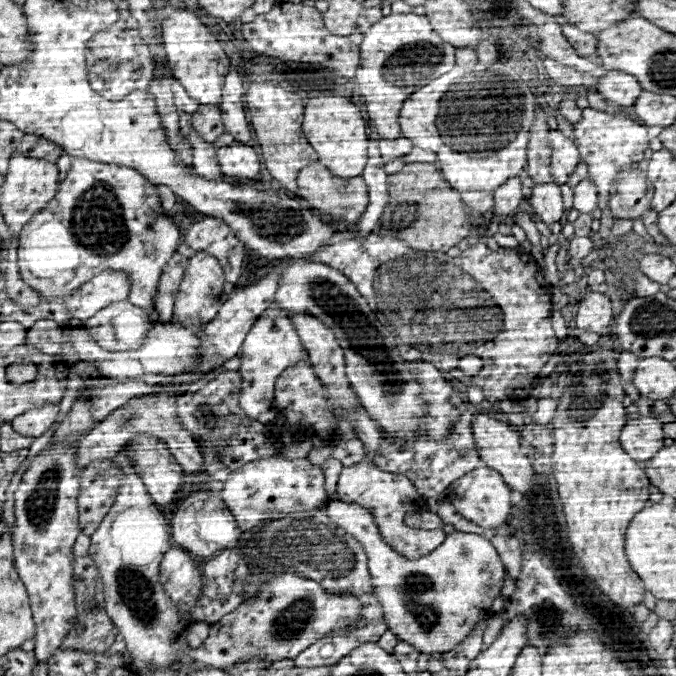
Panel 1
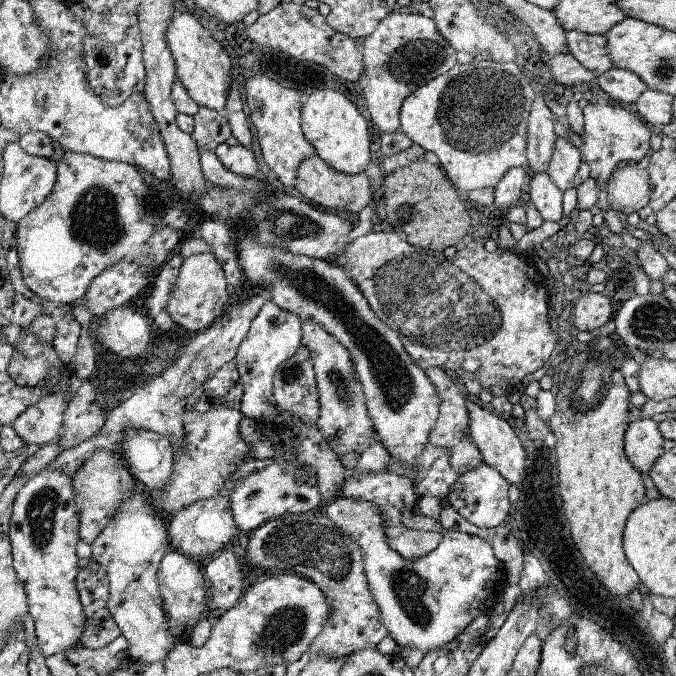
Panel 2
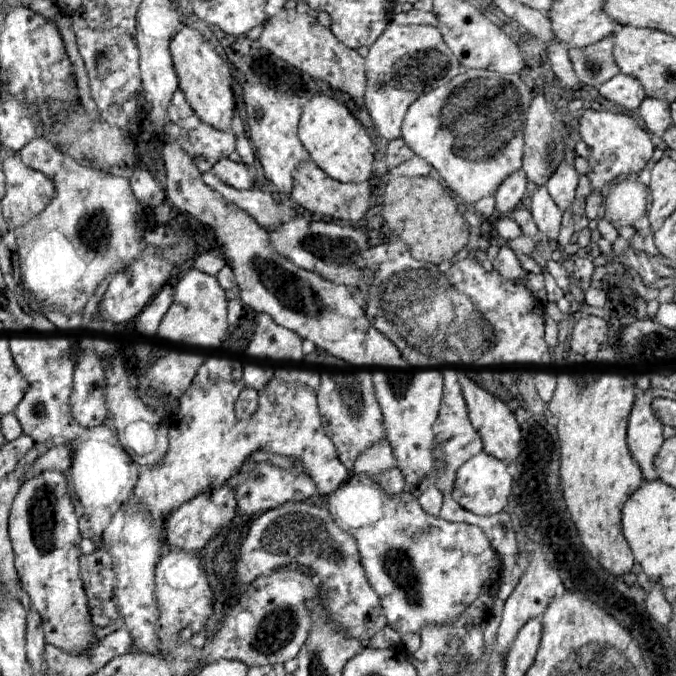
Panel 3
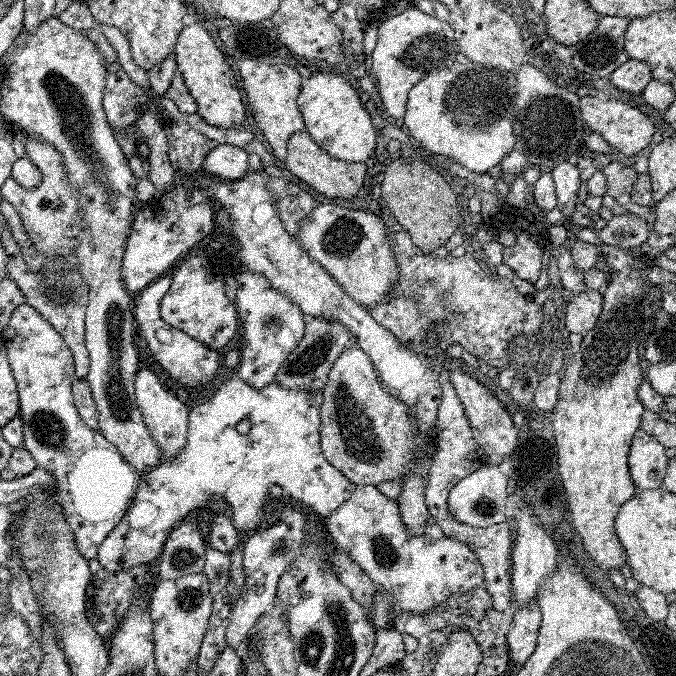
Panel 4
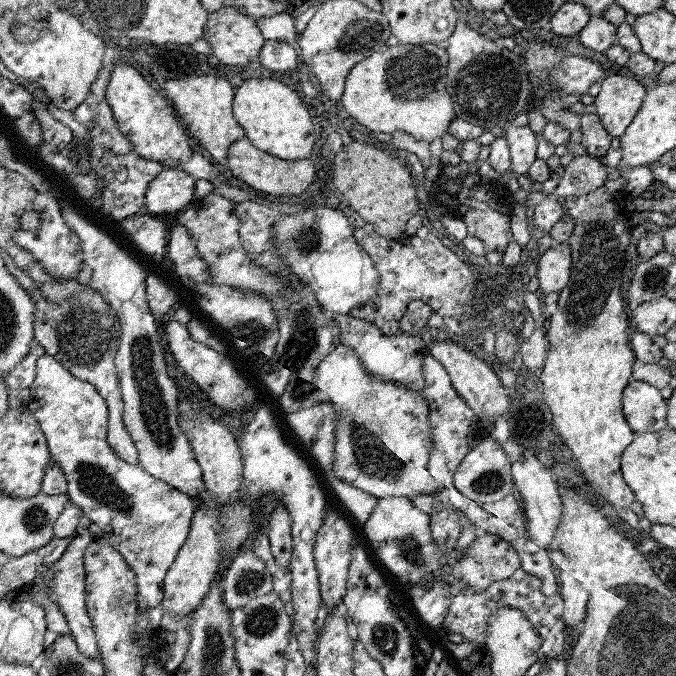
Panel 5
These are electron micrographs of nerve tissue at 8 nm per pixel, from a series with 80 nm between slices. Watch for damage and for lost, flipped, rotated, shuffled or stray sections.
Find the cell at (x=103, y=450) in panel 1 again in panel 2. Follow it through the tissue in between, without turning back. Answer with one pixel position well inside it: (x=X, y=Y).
(x=160, y=407)

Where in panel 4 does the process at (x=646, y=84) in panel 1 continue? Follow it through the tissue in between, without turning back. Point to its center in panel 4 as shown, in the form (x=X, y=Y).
(x=663, y=39)

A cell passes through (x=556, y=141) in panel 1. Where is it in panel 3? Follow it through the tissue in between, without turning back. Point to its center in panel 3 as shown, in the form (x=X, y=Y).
(x=563, y=186)

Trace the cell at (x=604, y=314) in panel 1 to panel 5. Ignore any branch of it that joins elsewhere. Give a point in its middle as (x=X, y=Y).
(x=553, y=272)

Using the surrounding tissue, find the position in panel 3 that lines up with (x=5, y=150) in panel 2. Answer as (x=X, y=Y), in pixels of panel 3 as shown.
(x=5, y=163)

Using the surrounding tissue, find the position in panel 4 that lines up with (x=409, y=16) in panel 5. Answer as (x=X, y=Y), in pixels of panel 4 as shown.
(x=481, y=39)

